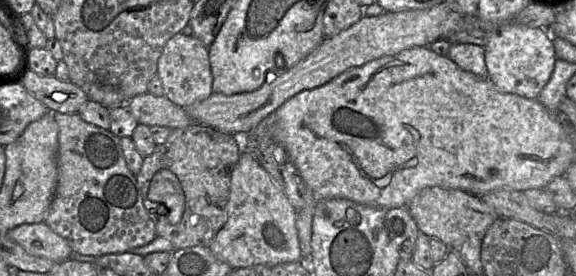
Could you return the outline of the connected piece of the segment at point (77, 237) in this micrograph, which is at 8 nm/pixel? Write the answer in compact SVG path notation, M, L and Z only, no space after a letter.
M53 113L58 125L58 181L45 222L65 238L74 253L90 256L126 253L156 237L135 175L128 169L120 138L84 121L78 113Z

